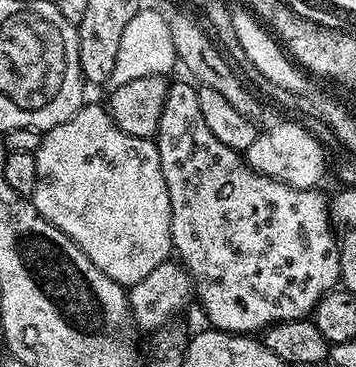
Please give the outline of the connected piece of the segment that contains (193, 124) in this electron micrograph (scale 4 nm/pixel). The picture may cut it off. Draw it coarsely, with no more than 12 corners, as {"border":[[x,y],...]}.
{"border":[[170,84],[170,242],[207,325],[307,319],[340,284],[327,197],[262,176]]}

